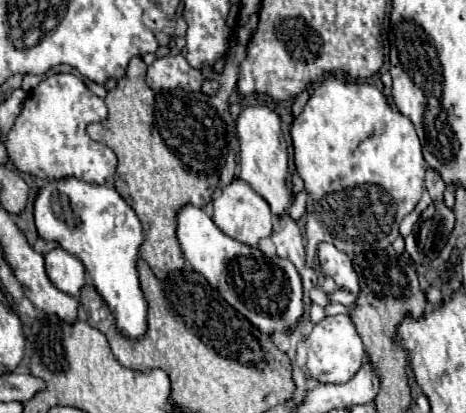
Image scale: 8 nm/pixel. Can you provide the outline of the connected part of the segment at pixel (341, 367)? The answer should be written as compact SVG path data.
M335 315L325 317L323 321L313 325L311 335L305 339L307 345L307 375L317 379L319 383L347 383L363 365L365 361L365 349L361 343L361 337L357 335L357 329L353 327L353 321L349 315Z

